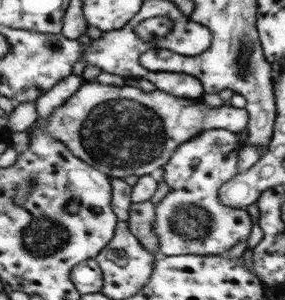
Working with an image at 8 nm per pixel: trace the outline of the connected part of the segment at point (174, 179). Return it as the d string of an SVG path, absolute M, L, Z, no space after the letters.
M207 128L180 143L163 166L169 192L154 205L153 229L165 256L221 255L251 233L247 210L221 203L220 187L238 174L238 153L243 143L239 134L226 129Z

